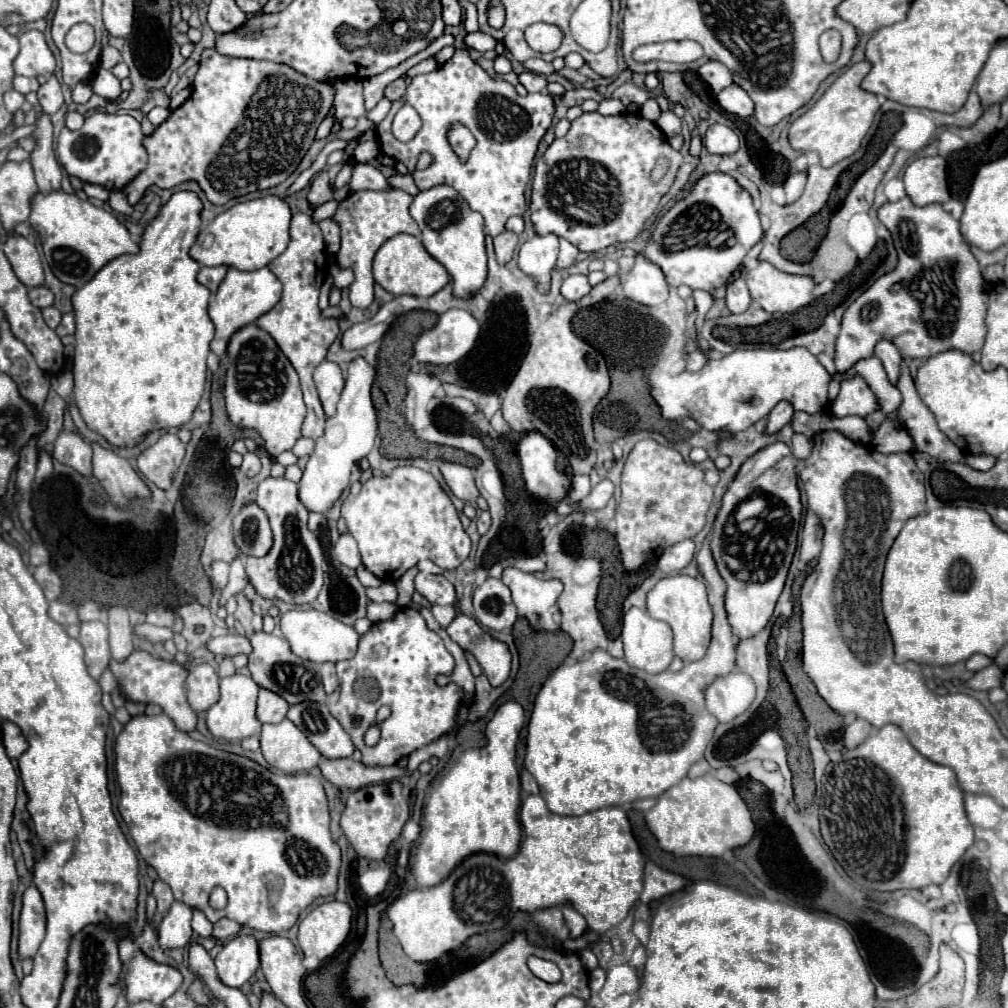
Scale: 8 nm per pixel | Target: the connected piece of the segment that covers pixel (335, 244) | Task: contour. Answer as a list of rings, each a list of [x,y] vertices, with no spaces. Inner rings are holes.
[[[329,218],[318,223],[322,231],[324,241],[327,243],[327,251],[331,255],[335,255],[339,251],[339,243],[341,243],[341,231],[339,231],[339,223]]]

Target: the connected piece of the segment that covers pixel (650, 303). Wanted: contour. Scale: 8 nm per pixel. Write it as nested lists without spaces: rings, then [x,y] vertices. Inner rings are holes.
[[[643,257],[635,261],[621,287],[627,299],[647,307],[655,307],[659,301],[665,301],[669,297],[669,285],[663,277],[663,271]]]

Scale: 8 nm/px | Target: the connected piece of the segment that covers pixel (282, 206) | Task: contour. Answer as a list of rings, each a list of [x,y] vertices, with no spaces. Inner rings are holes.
[[[267,195],[253,201],[235,203],[231,209],[223,211],[209,225],[203,227],[195,245],[191,247],[191,257],[201,265],[227,265],[239,271],[255,271],[269,265],[277,255],[281,255],[289,241],[291,209],[285,199],[277,195]]]

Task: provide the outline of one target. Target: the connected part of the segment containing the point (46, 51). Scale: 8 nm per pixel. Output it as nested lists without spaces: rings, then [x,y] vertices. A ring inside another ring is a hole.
[[[25,31],[19,35],[21,51],[15,59],[15,73],[25,77],[45,75],[49,77],[55,69],[55,57],[41,31]]]

